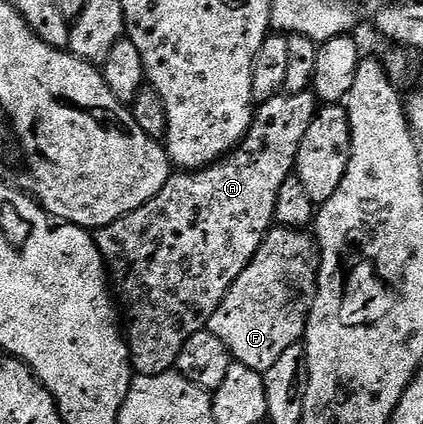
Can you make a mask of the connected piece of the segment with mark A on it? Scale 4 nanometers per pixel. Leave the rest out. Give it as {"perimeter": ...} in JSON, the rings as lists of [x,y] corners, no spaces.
{"perimeter":[[[311,90],[294,95],[281,93],[270,97],[270,101],[259,104],[255,108],[252,127],[235,151],[225,155],[217,163],[211,163],[210,166],[204,167],[201,171],[172,174],[162,190],[150,201],[146,201],[146,205],[126,213],[118,221],[101,227],[95,232],[96,248],[100,250],[100,256],[104,259],[106,274],[115,294],[118,296],[119,306],[122,308],[122,319],[126,324],[128,356],[132,358],[132,370],[136,375],[161,375],[173,370],[178,361],[178,353],[182,353],[182,345],[186,345],[186,341],[190,341],[190,337],[194,337],[194,333],[207,328],[210,317],[214,317],[218,305],[222,305],[226,293],[232,288],[234,281],[238,281],[242,269],[246,269],[246,265],[252,263],[252,259],[258,253],[258,249],[264,244],[265,237],[268,236],[269,231],[274,226],[278,193],[281,191],[286,177],[290,177],[296,170],[298,145],[302,145],[302,137],[306,137],[306,129],[310,129],[310,121],[314,121],[317,110],[318,100]]]}

